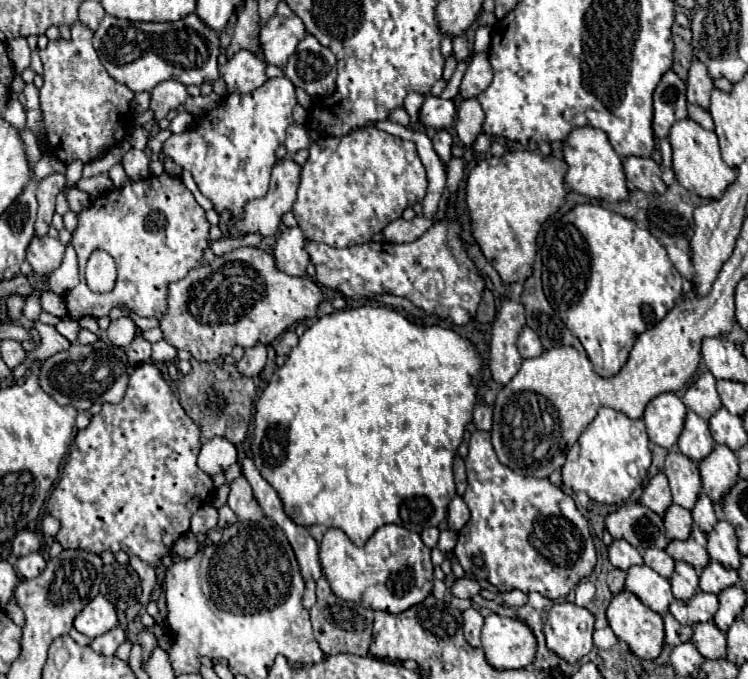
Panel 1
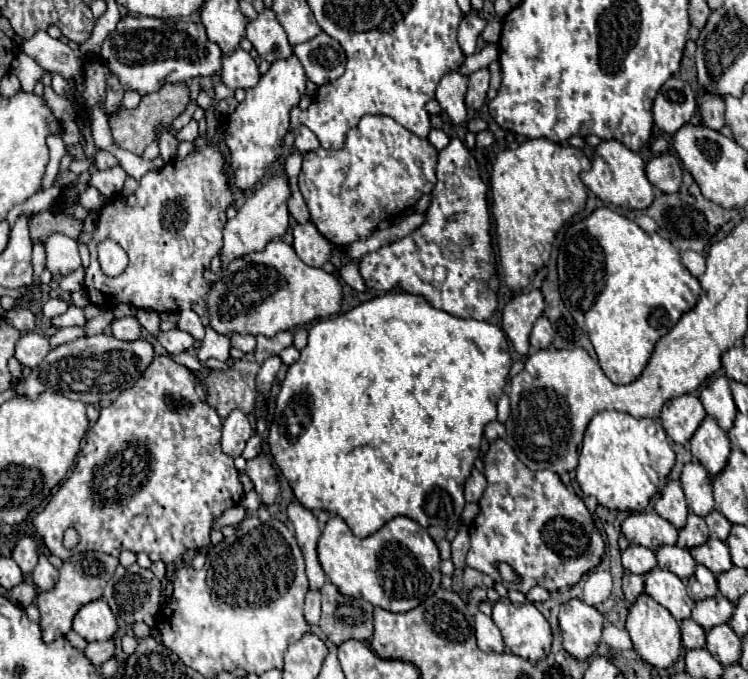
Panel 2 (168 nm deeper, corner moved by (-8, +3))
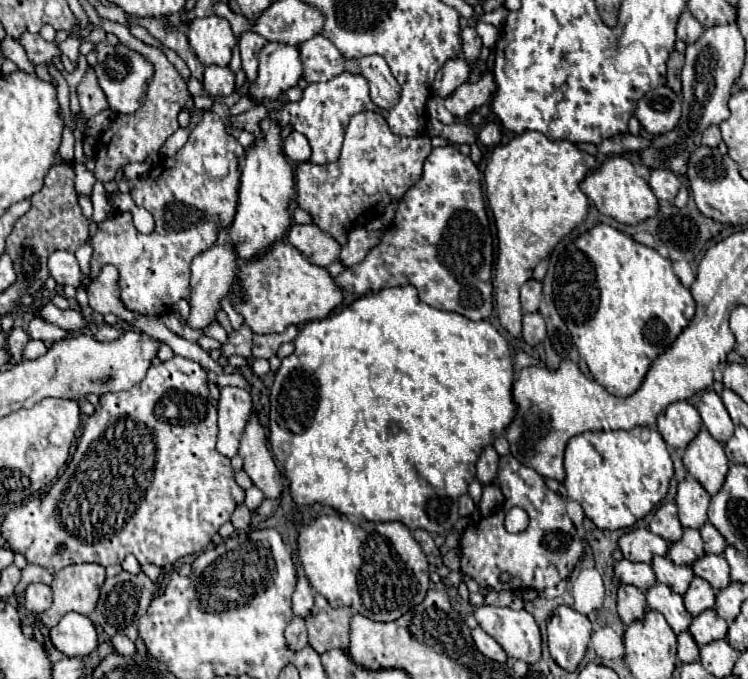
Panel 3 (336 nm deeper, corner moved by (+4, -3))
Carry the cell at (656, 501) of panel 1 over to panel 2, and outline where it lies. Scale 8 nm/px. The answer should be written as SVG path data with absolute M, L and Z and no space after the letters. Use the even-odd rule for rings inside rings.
M670 480L660 490L660 496L654 502L654 510L668 522L672 522L676 528L682 528L688 516L688 508L684 502L684 492L678 480Z

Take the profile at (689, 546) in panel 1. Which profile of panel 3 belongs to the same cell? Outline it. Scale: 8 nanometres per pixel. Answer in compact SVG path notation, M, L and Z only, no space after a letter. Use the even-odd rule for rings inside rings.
M706 554L704 558L700 558L692 564L692 570L696 576L708 580L712 584L712 588L716 588L716 590L722 590L730 584L730 568L728 568L728 562L724 556Z

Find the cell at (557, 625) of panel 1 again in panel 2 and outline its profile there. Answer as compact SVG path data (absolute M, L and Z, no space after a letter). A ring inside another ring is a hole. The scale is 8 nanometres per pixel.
M568 600L558 614L562 630L562 646L576 660L586 660L600 644L602 614L582 600Z

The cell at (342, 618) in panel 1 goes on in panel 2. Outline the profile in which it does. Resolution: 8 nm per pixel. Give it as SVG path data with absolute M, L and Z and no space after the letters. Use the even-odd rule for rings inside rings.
M328 580L322 588L322 618L320 628L326 638L340 646L346 640L370 640L372 638L372 612L374 606L364 598L352 598L340 594L340 590Z

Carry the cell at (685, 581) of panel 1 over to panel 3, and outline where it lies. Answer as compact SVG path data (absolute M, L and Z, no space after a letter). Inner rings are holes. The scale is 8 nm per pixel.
M694 578L688 592L684 594L684 604L692 616L702 614L708 608L714 608L716 604L716 594L714 588L704 580L704 578Z

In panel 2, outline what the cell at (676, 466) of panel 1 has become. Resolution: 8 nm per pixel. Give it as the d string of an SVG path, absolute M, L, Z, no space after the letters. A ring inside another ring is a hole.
M690 460L688 464L684 464L680 484L686 494L686 504L690 512L706 516L714 508L712 474L698 460Z

